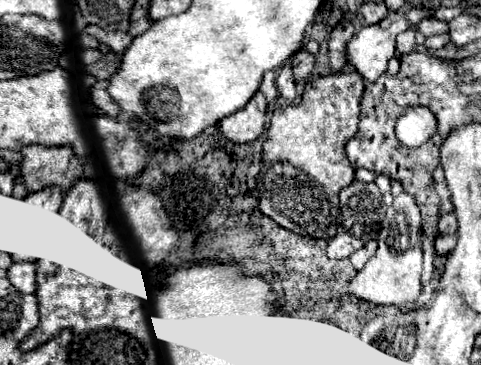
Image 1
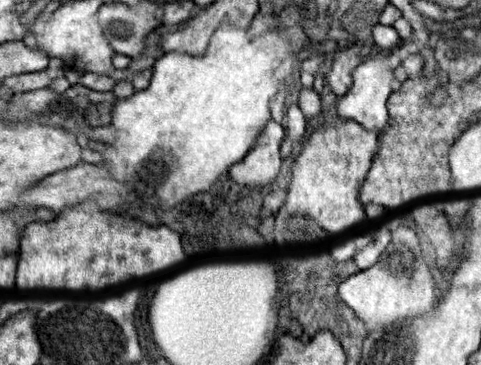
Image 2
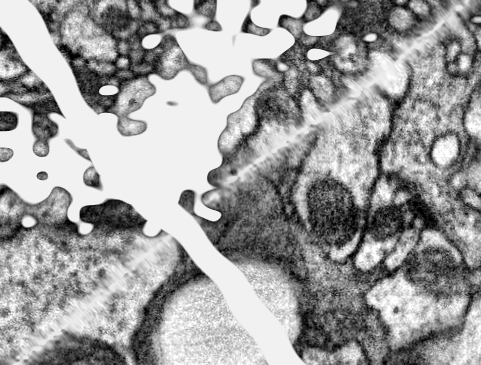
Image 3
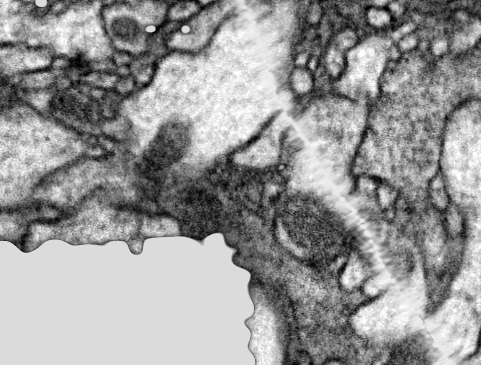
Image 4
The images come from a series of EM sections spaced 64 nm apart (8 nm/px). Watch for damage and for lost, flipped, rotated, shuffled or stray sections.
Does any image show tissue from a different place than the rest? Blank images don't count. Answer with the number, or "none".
none

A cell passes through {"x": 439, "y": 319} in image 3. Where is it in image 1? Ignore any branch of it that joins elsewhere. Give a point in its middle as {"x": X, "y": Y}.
{"x": 392, "y": 277}

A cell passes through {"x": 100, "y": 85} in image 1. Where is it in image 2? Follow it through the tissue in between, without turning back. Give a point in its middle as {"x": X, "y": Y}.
{"x": 106, "y": 136}

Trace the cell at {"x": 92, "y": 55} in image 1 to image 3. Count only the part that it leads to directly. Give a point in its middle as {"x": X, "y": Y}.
{"x": 100, "y": 67}

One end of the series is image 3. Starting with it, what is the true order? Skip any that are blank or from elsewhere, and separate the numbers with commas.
3, 2, 4, 1

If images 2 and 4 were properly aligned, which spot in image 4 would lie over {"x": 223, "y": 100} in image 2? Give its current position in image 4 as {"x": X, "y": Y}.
{"x": 224, "y": 95}

